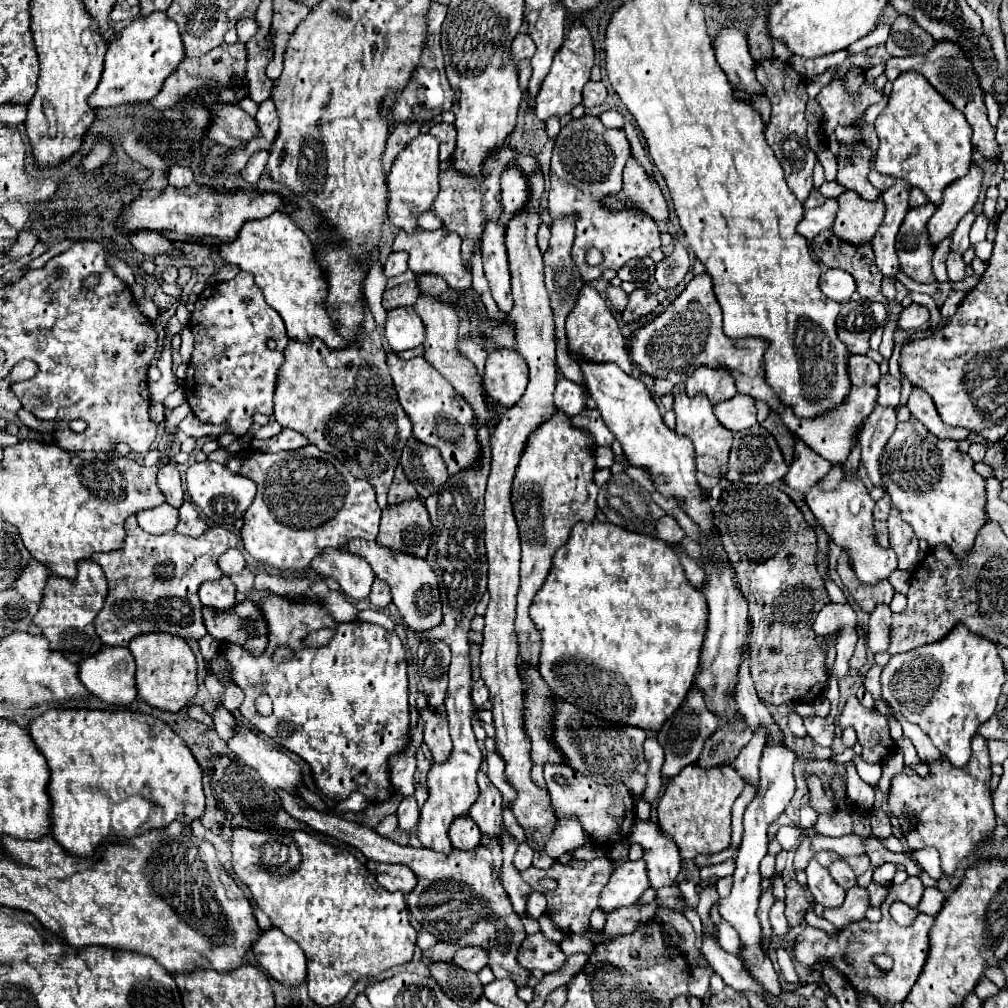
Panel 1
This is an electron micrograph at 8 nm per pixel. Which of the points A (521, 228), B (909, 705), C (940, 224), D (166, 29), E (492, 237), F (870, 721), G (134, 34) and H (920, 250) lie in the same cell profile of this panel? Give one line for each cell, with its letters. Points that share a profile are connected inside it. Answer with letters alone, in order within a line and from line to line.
A
B
C
D G
E
F
H

